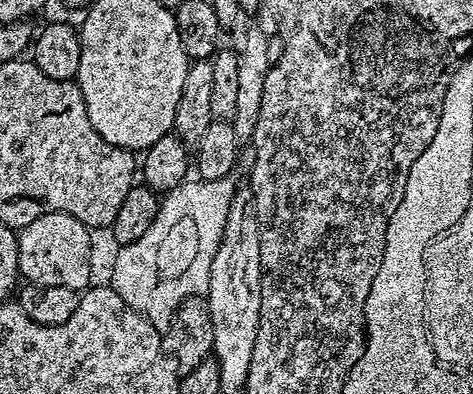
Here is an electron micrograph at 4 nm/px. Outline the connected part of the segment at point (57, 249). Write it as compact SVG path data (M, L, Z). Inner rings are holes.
M63 211L44 213L17 232L18 274L35 287L64 285L64 289L83 292L91 286L90 280L91 228Z

